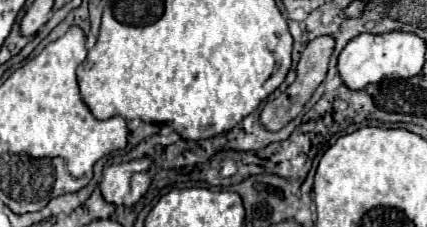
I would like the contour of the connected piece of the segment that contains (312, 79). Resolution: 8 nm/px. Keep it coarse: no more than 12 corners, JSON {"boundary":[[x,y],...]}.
{"boundary":[[319,36],[301,54],[297,80],[261,110],[269,132],[303,110],[327,74],[335,42]]}

